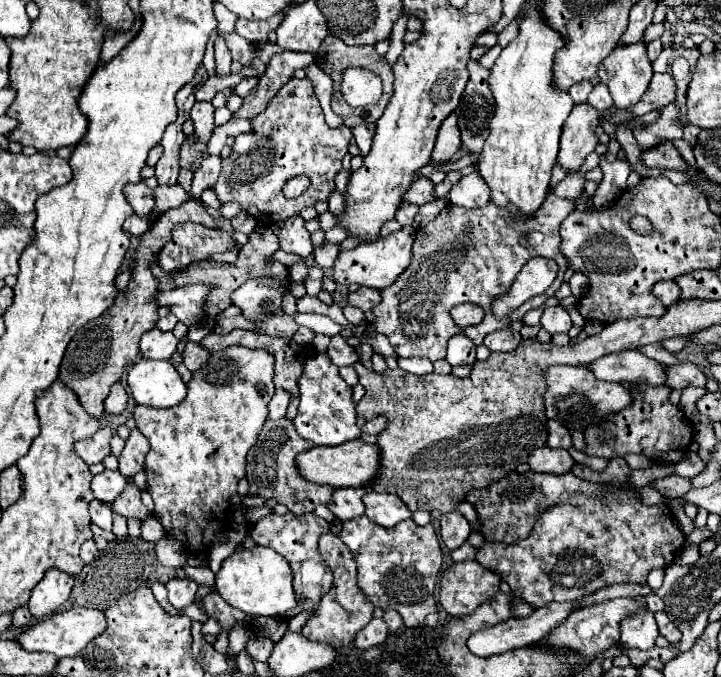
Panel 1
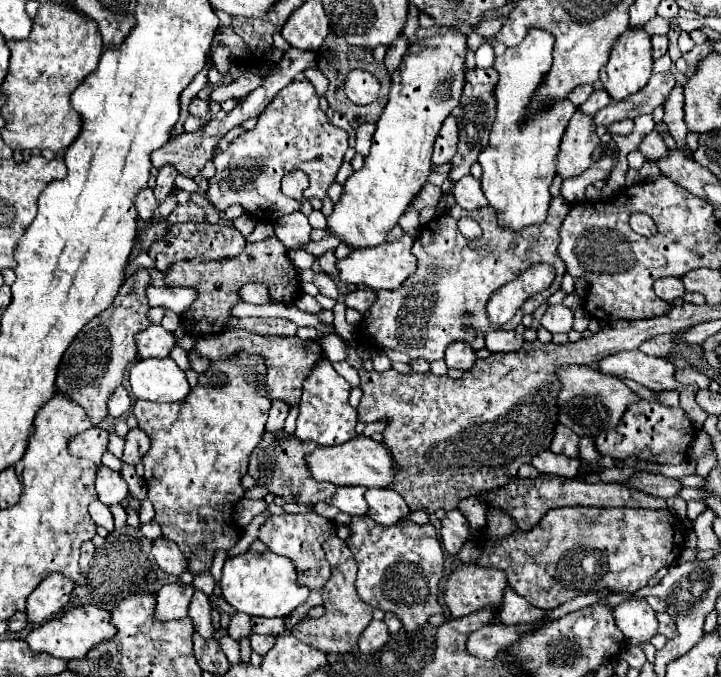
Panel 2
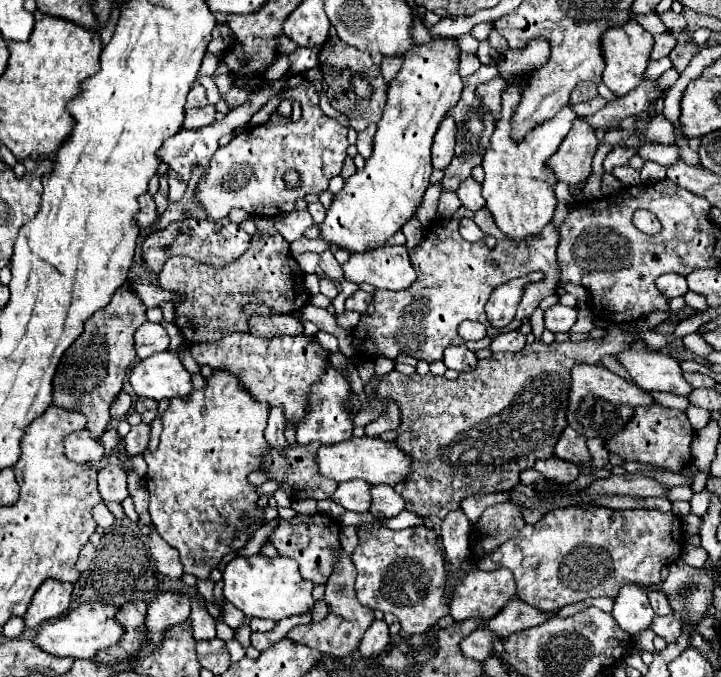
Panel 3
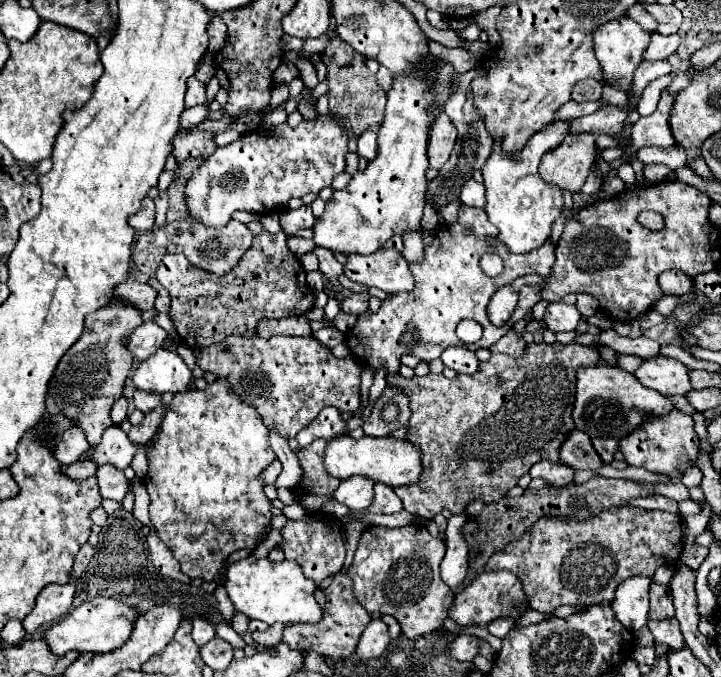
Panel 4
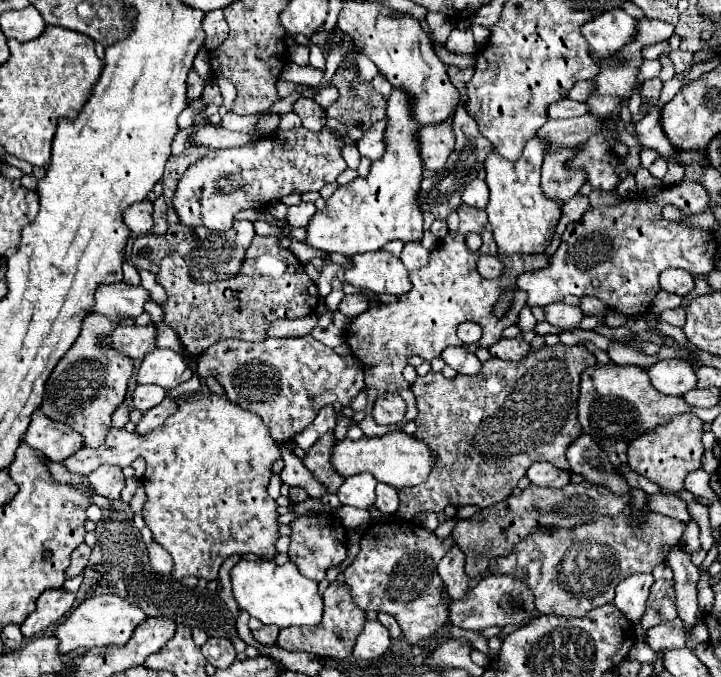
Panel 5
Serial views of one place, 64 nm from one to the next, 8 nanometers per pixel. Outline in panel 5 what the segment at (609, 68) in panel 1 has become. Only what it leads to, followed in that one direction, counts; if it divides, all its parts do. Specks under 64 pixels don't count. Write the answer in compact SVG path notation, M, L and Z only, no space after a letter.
M622 8L608 10L596 20L584 24L584 38L588 40L596 58L610 58L636 34L636 20Z

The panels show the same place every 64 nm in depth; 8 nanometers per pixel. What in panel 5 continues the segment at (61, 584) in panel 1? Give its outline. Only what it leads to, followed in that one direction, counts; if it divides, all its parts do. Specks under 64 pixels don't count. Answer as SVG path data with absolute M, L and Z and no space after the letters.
M46 590L36 600L36 610L24 620L22 634L24 638L36 638L50 624L58 622L74 604L74 594L66 590Z

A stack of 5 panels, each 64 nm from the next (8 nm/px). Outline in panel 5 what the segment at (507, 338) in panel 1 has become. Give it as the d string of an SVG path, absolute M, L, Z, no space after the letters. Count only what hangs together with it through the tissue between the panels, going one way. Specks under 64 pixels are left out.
M508 338L508 340L498 340L496 344L492 344L490 354L500 358L500 360L512 360L512 362L520 362L524 360L524 356L528 356L530 352L530 344L524 342L522 338Z

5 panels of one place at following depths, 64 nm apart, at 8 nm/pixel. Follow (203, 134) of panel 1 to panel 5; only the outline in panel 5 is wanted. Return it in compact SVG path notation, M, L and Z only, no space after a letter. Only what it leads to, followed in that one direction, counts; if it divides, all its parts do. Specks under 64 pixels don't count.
M192 68L192 72L188 74L188 100L200 98L202 88L204 88L204 80L198 76L196 68Z

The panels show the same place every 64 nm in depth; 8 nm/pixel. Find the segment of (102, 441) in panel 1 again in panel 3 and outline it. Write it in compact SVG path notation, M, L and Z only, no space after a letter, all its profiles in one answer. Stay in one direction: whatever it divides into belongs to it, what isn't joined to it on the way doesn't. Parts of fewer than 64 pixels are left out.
M88 430L72 432L64 440L64 456L72 462L92 462L104 458L104 448L100 440L92 440Z

